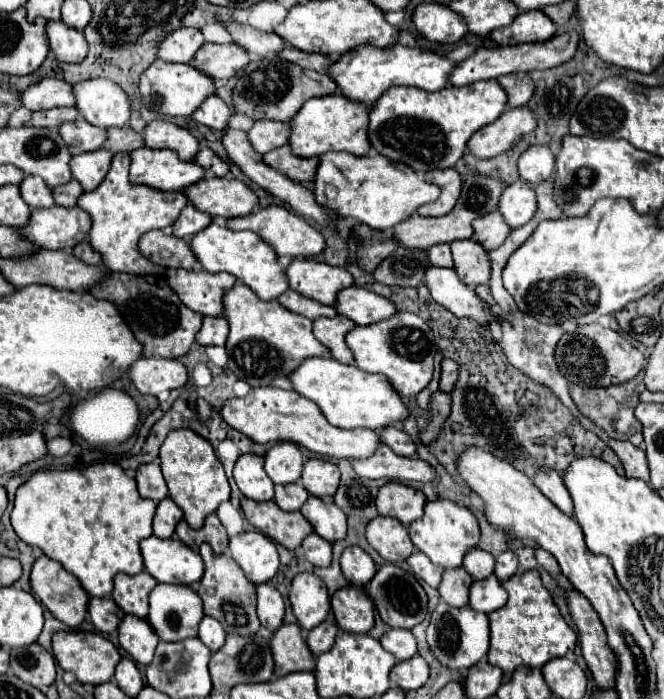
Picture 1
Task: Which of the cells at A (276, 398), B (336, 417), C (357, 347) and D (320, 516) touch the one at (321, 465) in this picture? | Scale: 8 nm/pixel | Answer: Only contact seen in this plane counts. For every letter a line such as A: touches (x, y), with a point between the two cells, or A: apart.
A: touches (321, 456)
B: apart
C: apart
D: touches (320, 497)

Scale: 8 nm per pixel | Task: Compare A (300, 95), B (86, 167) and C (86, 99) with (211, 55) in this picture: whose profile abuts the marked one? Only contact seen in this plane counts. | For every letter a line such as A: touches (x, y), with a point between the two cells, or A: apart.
A: touches (244, 67)
B: apart
C: apart

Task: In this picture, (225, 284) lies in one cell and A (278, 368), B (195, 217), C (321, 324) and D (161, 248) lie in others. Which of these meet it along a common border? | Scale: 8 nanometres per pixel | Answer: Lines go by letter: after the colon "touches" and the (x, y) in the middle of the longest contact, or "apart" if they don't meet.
A: touches (224, 295)
B: apart
C: apart
D: touches (180, 267)

